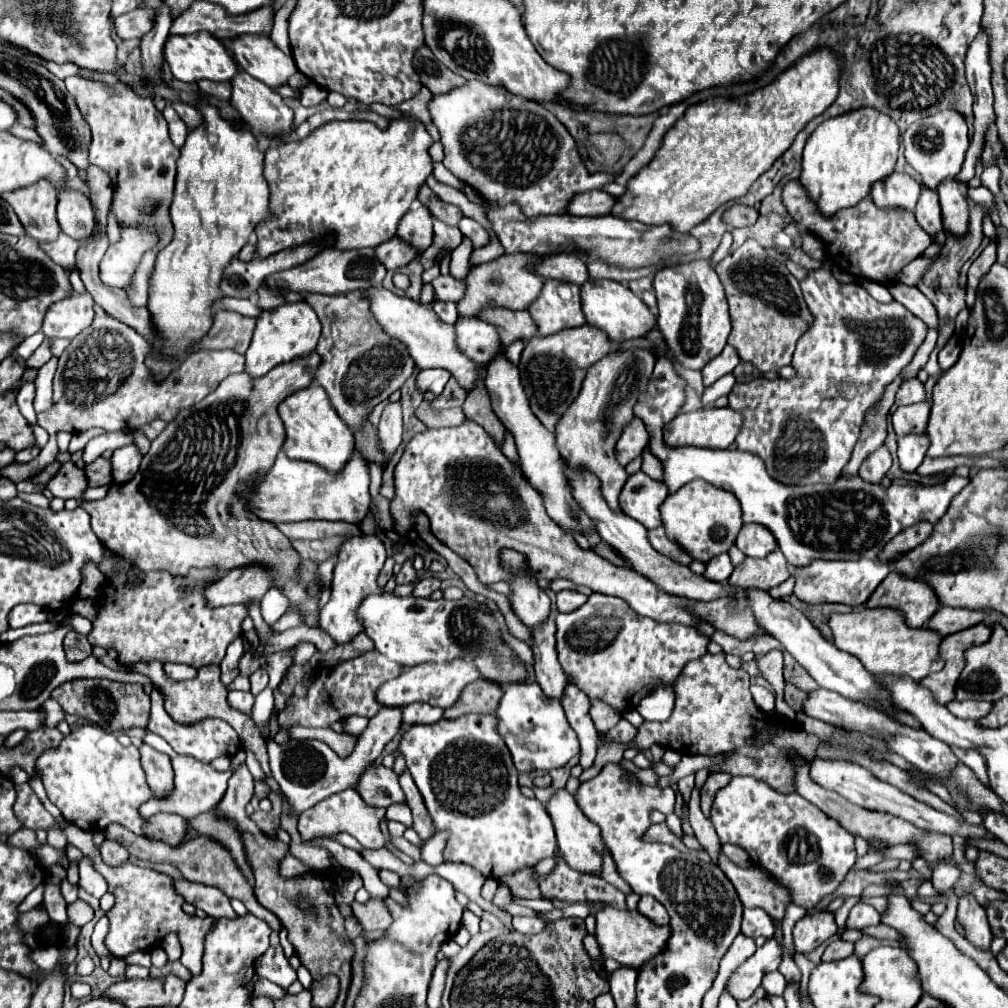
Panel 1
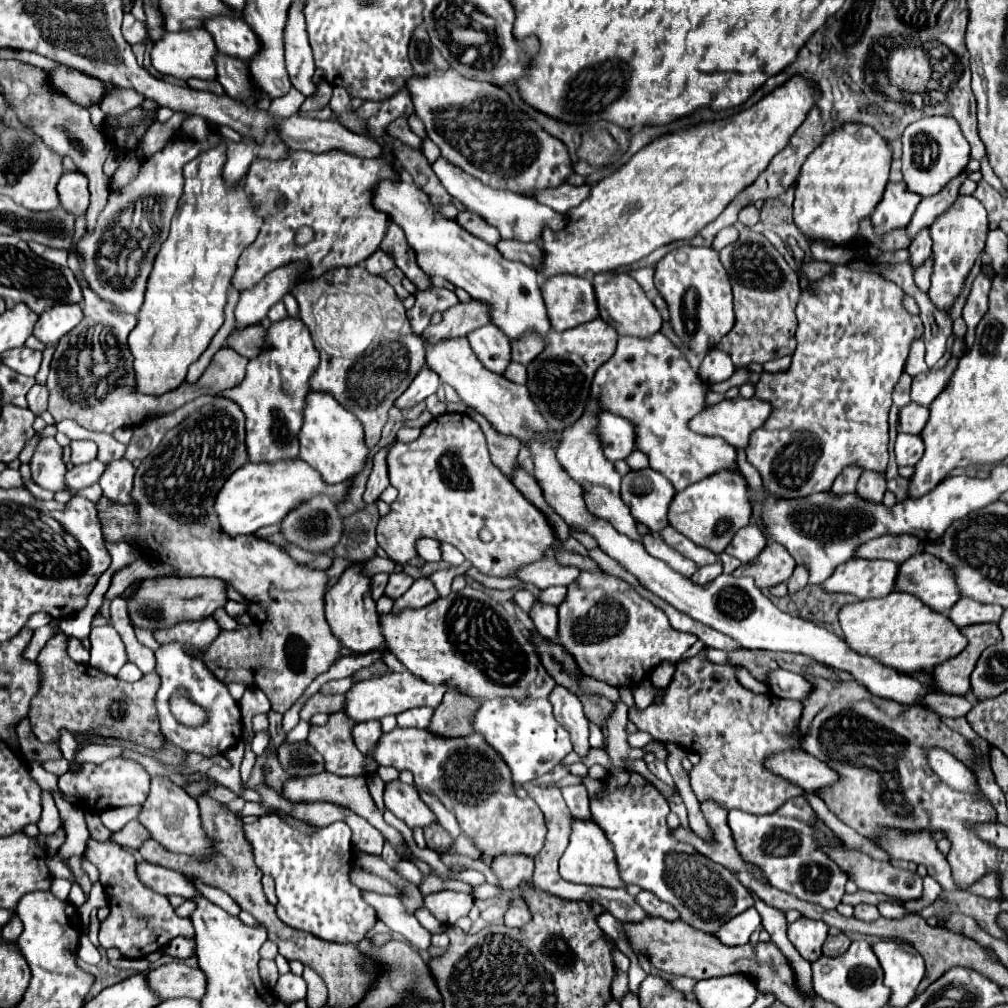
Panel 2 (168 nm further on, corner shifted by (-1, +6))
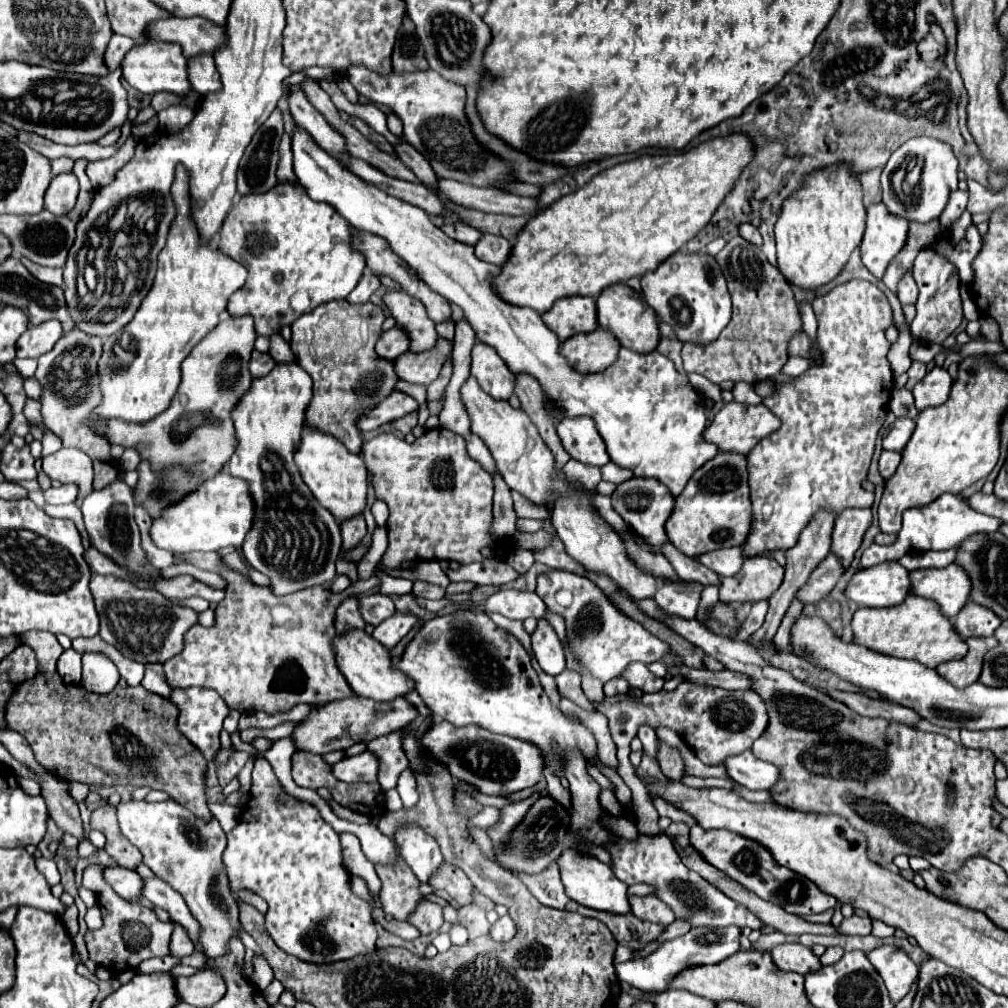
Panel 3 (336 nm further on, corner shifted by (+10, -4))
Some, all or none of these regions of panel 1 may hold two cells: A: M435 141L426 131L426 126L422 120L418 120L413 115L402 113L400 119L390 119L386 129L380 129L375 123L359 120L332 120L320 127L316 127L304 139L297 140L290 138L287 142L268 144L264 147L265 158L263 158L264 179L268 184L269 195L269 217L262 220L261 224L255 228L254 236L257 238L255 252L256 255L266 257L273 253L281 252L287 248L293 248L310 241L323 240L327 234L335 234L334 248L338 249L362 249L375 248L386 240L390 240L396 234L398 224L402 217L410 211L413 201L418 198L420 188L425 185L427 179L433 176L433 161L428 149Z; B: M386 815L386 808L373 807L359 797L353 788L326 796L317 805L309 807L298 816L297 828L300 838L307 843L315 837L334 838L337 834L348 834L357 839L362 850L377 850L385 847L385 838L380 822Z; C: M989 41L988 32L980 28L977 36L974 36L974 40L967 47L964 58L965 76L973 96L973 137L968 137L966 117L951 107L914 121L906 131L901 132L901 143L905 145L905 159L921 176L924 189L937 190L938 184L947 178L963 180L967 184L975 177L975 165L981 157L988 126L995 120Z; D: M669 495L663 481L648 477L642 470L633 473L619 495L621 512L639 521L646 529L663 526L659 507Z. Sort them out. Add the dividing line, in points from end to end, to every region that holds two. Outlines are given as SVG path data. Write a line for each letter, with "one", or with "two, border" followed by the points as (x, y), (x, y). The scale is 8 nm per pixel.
A: one
B: one
C: two, border (971, 138), (962, 166), (955, 178)
D: one

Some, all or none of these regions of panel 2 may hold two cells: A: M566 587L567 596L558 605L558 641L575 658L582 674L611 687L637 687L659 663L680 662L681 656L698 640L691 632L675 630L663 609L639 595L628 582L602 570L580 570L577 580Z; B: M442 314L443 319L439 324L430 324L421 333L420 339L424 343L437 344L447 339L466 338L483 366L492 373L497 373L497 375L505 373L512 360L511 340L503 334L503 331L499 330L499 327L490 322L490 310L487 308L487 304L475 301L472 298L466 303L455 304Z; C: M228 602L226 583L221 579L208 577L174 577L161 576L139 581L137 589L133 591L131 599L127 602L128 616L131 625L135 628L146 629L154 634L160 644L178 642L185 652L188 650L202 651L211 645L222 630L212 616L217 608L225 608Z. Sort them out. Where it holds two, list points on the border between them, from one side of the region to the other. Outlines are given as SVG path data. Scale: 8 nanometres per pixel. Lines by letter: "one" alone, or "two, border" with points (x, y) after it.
A: one
B: two, border (490, 322), (478, 326), (466, 338)
C: two, border (211, 616), (209, 615), (199, 620), (178, 622), (165, 629), (157, 629), (154, 633)

